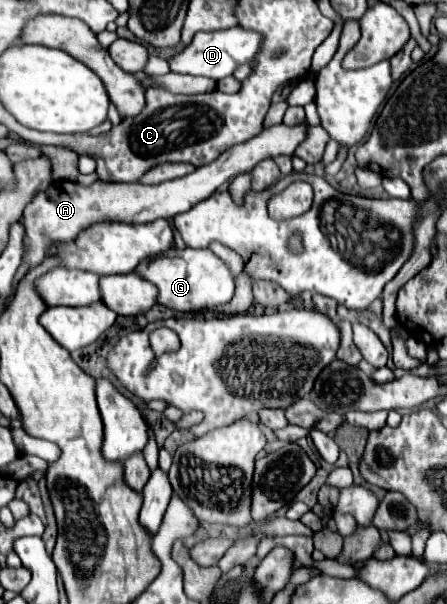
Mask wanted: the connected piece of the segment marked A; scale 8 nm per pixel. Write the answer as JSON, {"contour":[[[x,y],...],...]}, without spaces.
{"contour":[[[306,122],[298,124],[298,126],[286,126],[286,124],[270,126],[270,128],[262,130],[258,136],[254,136],[252,140],[226,150],[226,154],[222,154],[212,164],[200,166],[188,176],[182,176],[182,178],[176,178],[170,182],[162,182],[162,184],[154,184],[154,186],[146,186],[146,184],[138,184],[138,182],[108,184],[108,182],[96,180],[92,186],[84,188],[84,186],[78,186],[76,182],[68,182],[68,180],[54,182],[46,192],[36,194],[36,198],[24,208],[24,228],[26,228],[24,244],[26,246],[24,246],[22,260],[28,262],[30,268],[42,264],[42,260],[48,256],[48,252],[54,244],[74,240],[80,234],[80,230],[88,228],[90,224],[102,222],[102,220],[146,224],[146,222],[154,222],[158,218],[168,220],[176,214],[182,214],[182,212],[190,210],[196,202],[212,196],[224,182],[232,180],[238,174],[252,170],[260,160],[280,156],[280,154],[292,156],[294,148],[306,136],[306,126],[308,126]]]}

